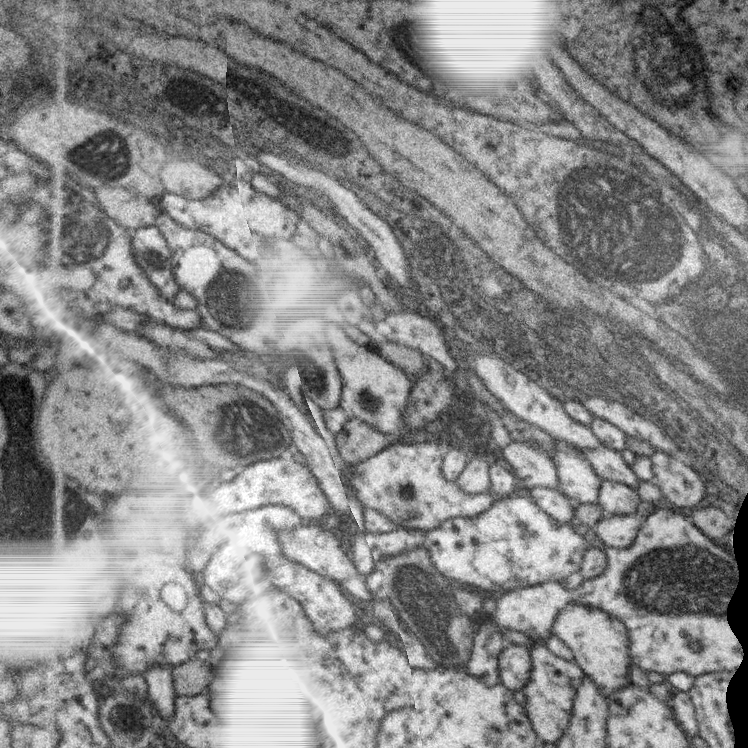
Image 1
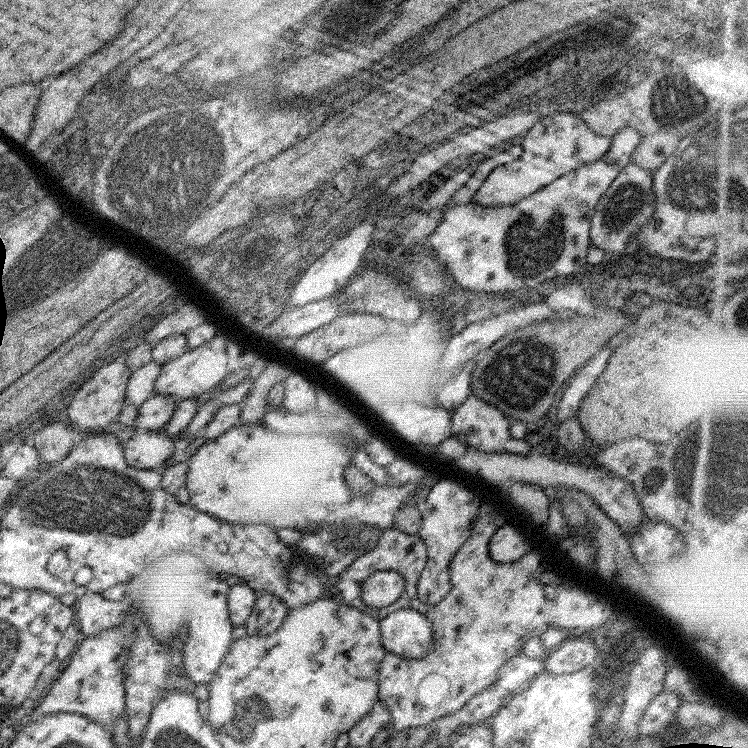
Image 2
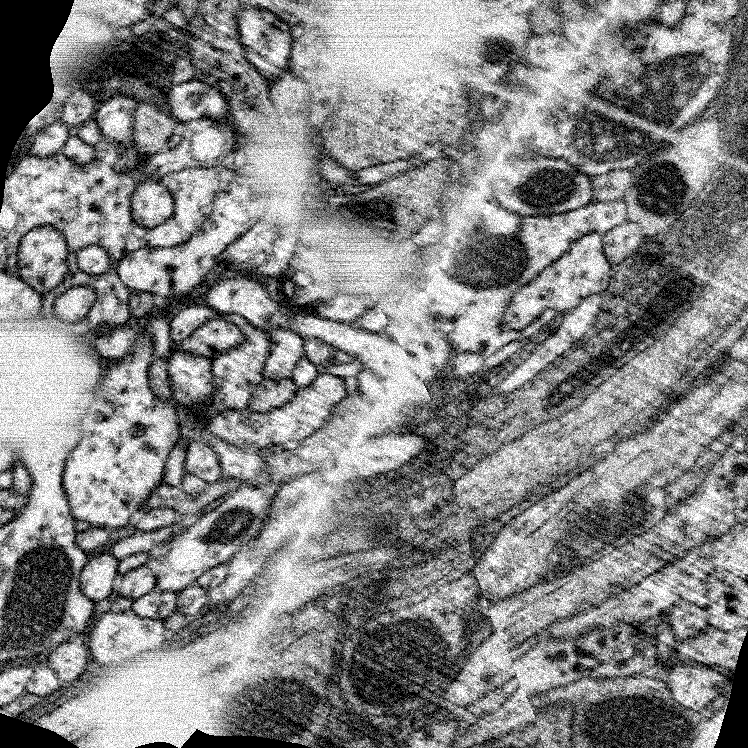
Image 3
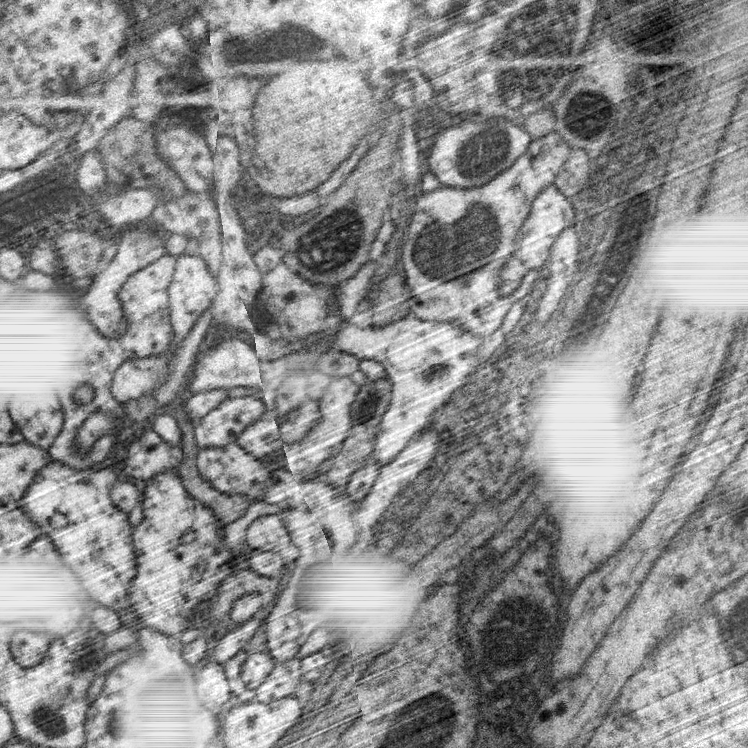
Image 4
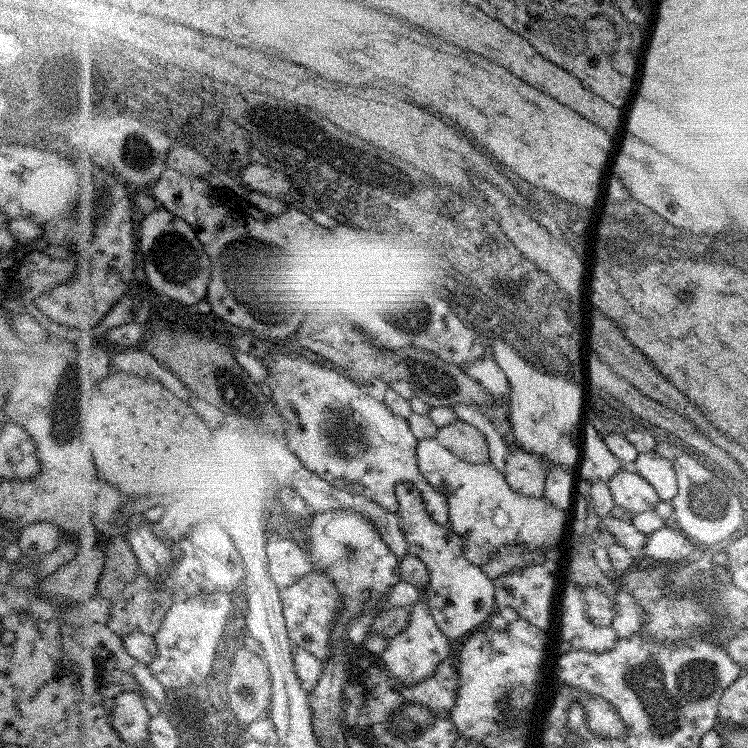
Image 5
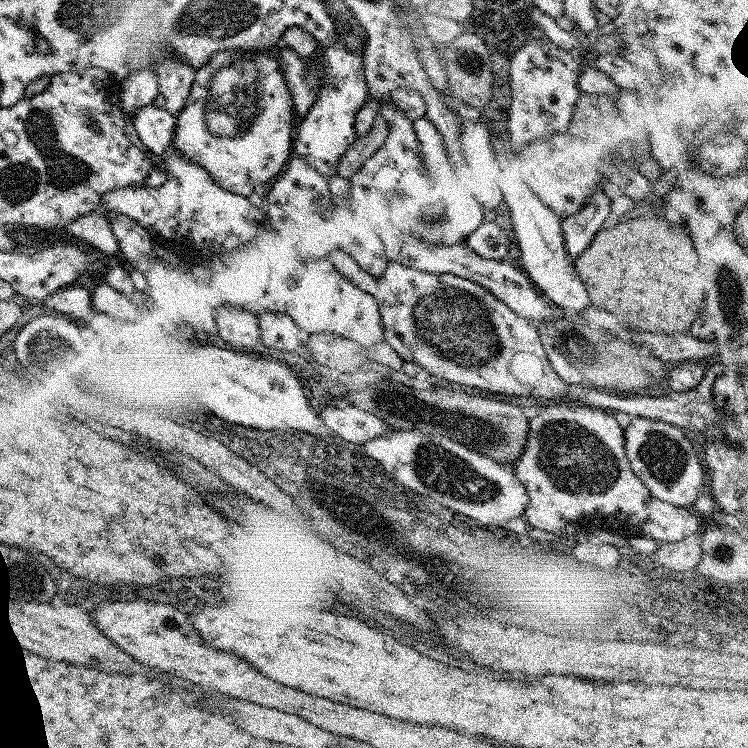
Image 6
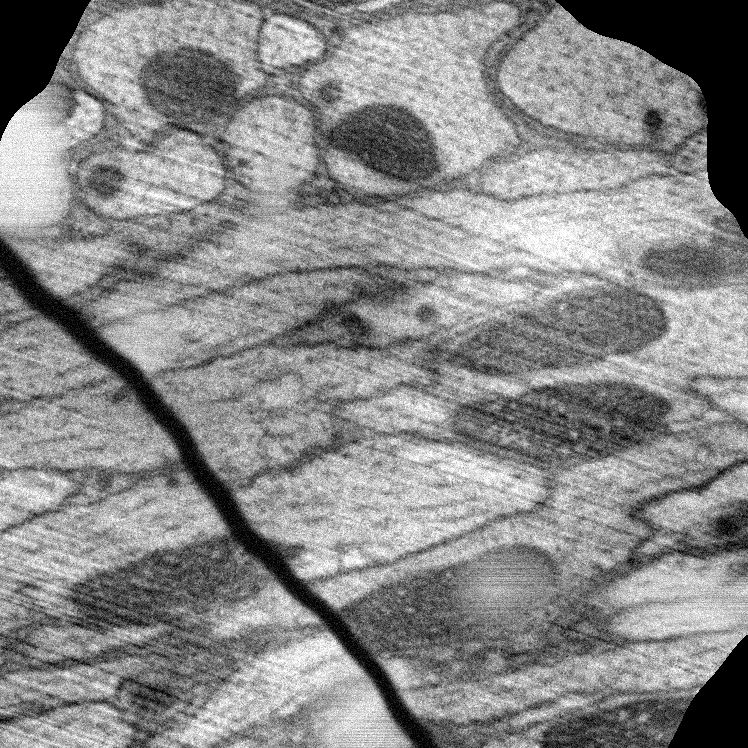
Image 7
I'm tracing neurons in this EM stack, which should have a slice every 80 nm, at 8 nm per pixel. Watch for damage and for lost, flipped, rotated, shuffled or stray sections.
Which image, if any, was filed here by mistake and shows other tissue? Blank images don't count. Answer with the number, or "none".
7

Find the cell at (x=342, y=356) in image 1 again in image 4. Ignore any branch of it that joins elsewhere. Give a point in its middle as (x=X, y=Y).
(x=291, y=492)

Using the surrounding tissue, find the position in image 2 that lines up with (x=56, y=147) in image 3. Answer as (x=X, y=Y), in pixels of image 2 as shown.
(x=521, y=663)

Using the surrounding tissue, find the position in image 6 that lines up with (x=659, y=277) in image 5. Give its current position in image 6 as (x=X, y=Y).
(x=165, y=553)

